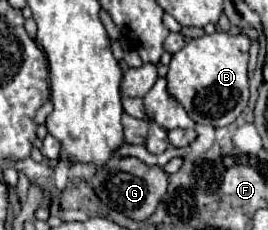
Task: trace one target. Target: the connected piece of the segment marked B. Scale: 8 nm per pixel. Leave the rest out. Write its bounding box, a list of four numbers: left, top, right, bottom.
[167,32,251,128]

